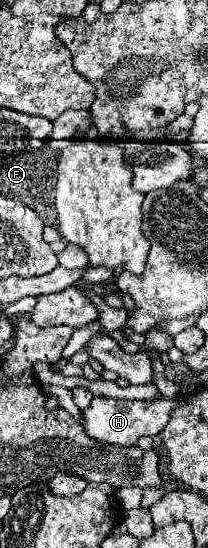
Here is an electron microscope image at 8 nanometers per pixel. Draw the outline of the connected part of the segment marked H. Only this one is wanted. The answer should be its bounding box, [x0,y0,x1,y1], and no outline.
[81,396,177,446]

